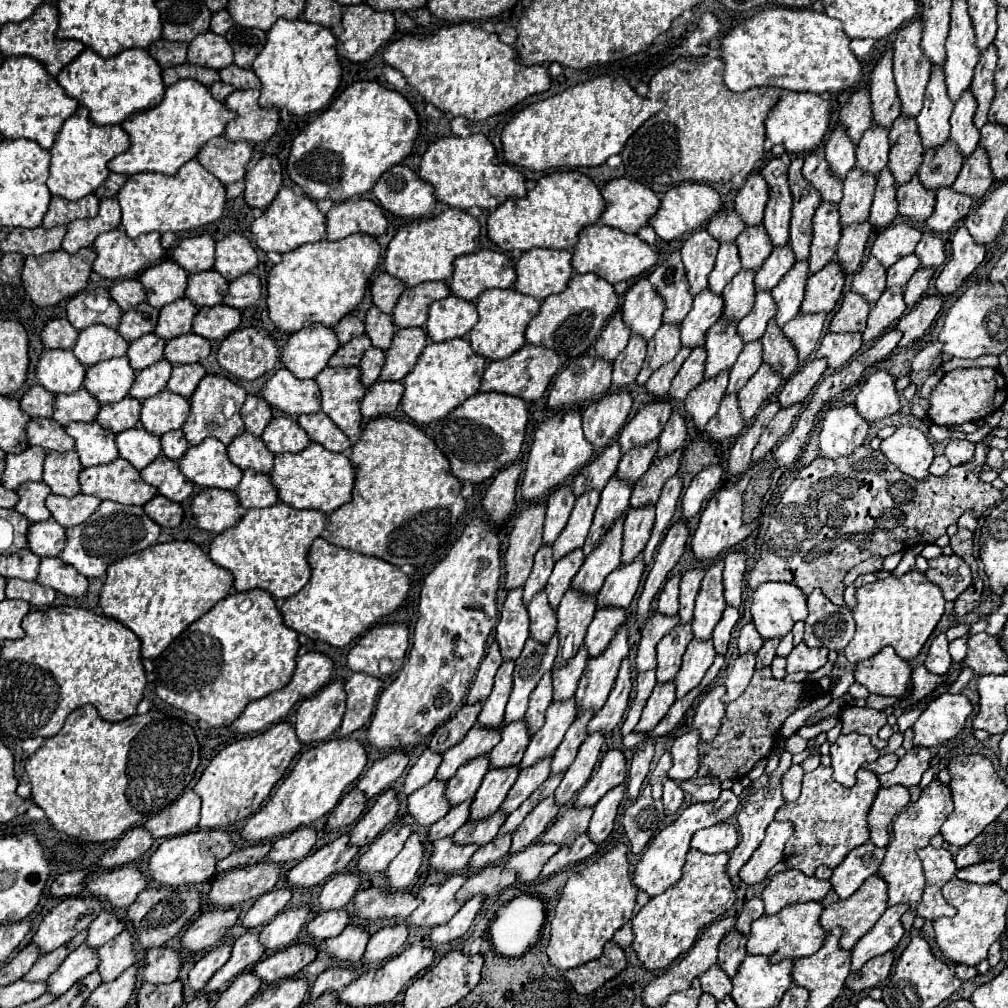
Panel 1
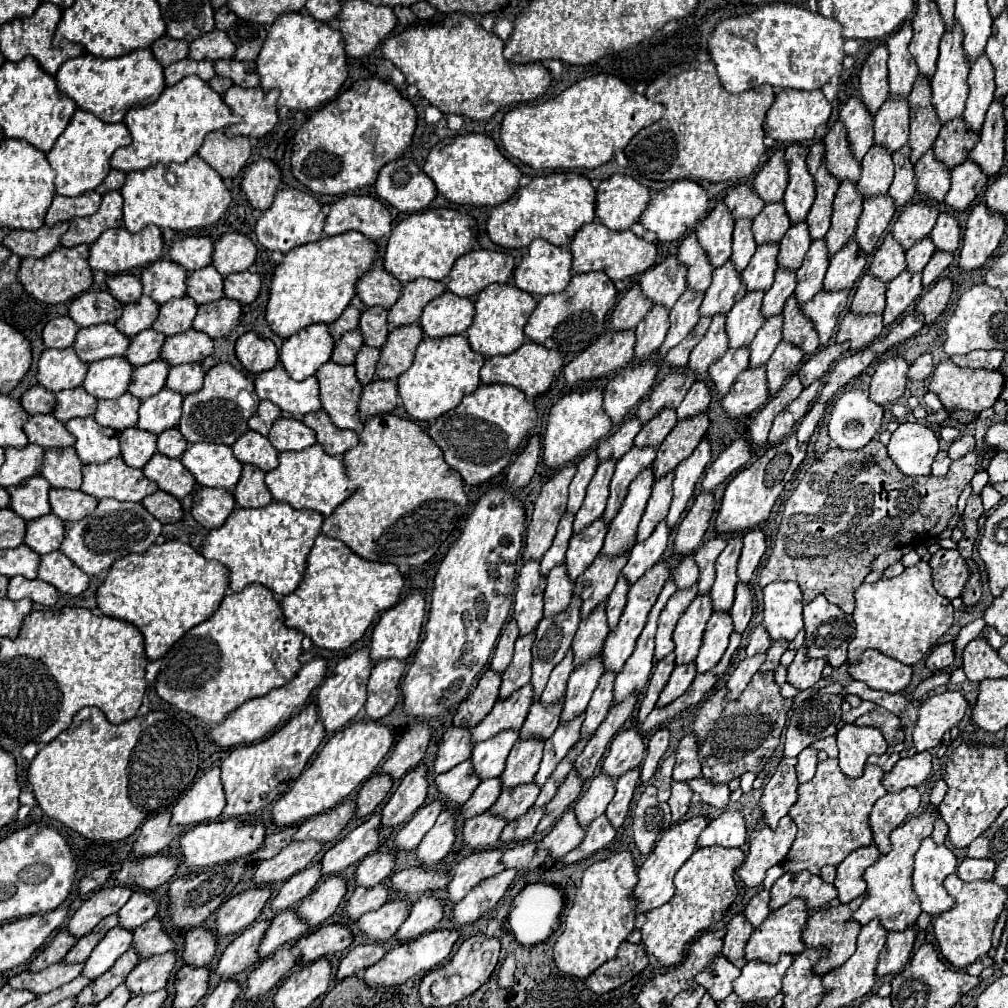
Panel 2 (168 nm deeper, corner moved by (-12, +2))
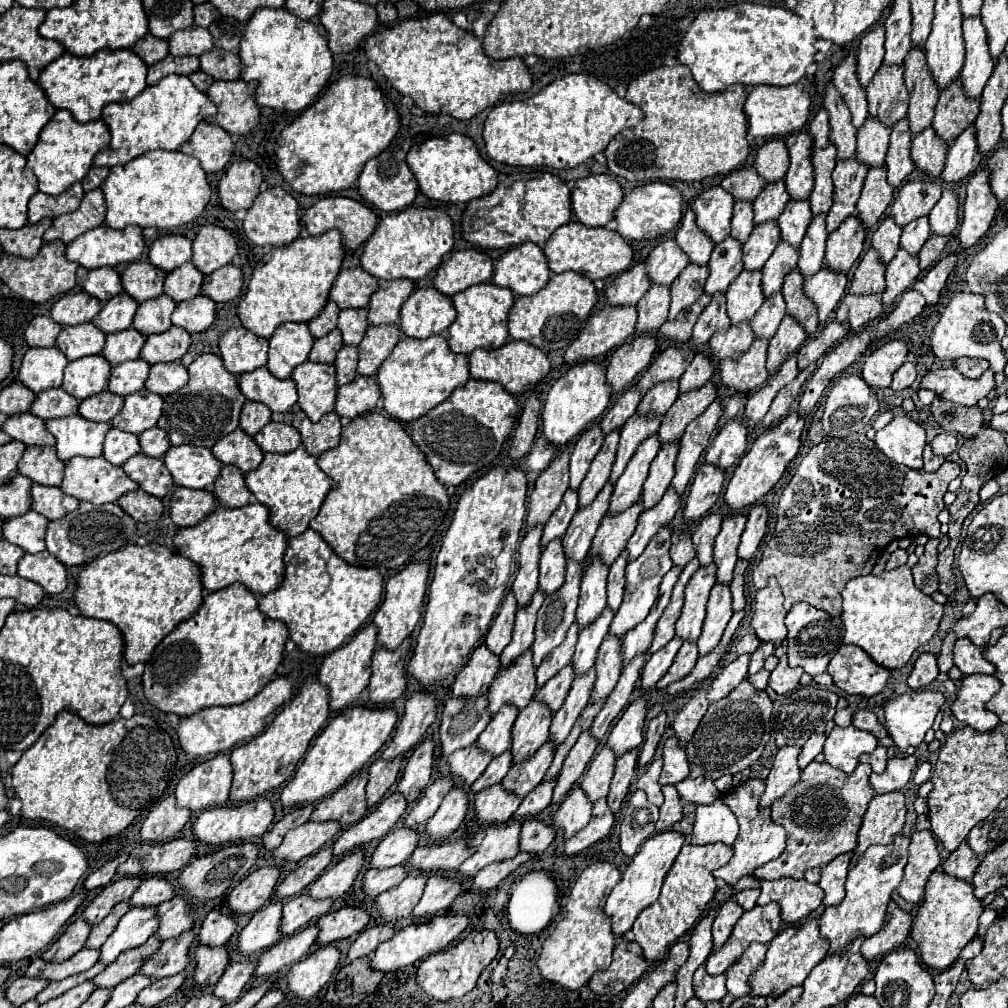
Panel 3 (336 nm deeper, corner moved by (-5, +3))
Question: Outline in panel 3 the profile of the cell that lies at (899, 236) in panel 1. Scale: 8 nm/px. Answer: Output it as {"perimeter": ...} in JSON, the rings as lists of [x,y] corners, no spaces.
{"perimeter":[[[909,180],[899,188],[891,204],[891,216],[899,226],[907,226],[919,216],[927,216],[937,204],[943,188],[935,180]]]}

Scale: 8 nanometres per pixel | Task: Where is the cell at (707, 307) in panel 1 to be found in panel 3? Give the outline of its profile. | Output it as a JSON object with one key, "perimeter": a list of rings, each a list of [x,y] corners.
{"perimeter":[[[727,236],[727,240],[715,244],[715,250],[709,260],[709,278],[705,282],[705,292],[711,296],[715,292],[725,292],[731,280],[739,276],[743,270],[743,260],[741,260],[741,242]]]}

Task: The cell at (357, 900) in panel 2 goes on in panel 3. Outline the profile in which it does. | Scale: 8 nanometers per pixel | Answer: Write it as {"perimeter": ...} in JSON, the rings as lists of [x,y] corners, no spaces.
{"perimeter":[[[391,866],[383,870],[371,868],[365,872],[363,890],[367,892],[369,898],[375,898],[381,892],[385,892],[387,888],[393,888],[395,884],[399,884],[405,876],[407,876],[407,866]]]}

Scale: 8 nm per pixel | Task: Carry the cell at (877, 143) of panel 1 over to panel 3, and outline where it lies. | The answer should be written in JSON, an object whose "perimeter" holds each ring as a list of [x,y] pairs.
{"perimeter":[[[881,64],[865,90],[869,100],[869,114],[877,116],[883,124],[893,126],[907,114],[909,92],[903,80],[903,66]]]}

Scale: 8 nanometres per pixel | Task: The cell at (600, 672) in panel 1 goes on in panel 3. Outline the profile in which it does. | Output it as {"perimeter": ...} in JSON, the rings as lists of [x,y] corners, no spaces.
{"perimeter":[[[661,526],[659,532],[651,538],[651,542],[647,544],[647,548],[643,550],[643,554],[635,560],[631,560],[627,564],[627,586],[625,586],[625,596],[623,596],[623,604],[617,610],[609,632],[617,634],[617,636],[625,636],[629,632],[631,626],[639,624],[651,610],[651,606],[657,600],[657,592],[659,592],[659,584],[663,580],[663,576],[667,574],[667,570],[673,566],[671,558],[669,558],[669,548],[671,548],[671,528],[669,526]]]}

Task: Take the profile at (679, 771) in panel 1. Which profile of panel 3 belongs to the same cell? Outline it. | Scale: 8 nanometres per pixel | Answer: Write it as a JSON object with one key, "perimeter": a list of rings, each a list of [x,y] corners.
{"perimeter":[[[675,736],[667,738],[663,744],[663,772],[659,776],[659,784],[679,784],[689,776],[689,762],[685,750],[679,746]]]}

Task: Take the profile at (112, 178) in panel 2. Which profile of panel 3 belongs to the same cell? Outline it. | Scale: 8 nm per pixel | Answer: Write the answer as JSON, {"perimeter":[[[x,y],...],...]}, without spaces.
{"perimeter":[[[91,166],[89,174],[81,180],[83,190],[85,190],[85,192],[89,192],[89,190],[99,188],[99,186],[103,184],[103,180],[107,178],[107,174],[109,174],[109,168],[97,168],[97,166]]]}

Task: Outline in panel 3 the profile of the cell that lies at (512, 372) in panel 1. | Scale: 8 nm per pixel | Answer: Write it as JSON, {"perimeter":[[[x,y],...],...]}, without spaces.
{"perimeter":[[[507,342],[505,346],[497,348],[497,350],[473,350],[469,354],[469,374],[475,380],[489,380],[489,382],[497,382],[503,384],[503,388],[511,394],[521,394],[521,392],[531,392],[539,380],[549,372],[549,360],[547,356],[531,346],[529,342]]]}

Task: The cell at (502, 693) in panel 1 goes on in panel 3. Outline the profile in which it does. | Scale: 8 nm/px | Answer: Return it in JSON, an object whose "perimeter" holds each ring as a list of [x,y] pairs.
{"perimeter":[[[537,588],[537,592],[533,594],[531,602],[523,608],[519,608],[517,612],[517,620],[515,620],[515,628],[513,628],[513,638],[507,644],[507,648],[501,652],[501,668],[507,668],[507,664],[511,664],[517,656],[521,656],[527,648],[531,648],[533,644],[533,630],[535,630],[535,614],[543,604],[545,594]]]}

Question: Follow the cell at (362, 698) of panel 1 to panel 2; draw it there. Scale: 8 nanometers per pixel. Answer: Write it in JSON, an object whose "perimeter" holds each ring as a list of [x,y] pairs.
{"perimeter":[[[390,659],[390,661],[378,661],[368,679],[368,701],[364,705],[366,719],[378,721],[384,715],[392,711],[392,707],[398,701],[398,687],[400,679],[404,675],[406,661]]]}

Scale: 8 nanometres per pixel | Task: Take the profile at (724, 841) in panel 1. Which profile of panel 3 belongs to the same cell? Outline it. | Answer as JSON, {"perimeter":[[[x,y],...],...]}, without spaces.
{"perimeter":[[[715,800],[713,804],[707,806],[697,806],[691,844],[703,846],[711,842],[723,842],[731,846],[735,838],[737,838],[735,814],[721,800]]]}

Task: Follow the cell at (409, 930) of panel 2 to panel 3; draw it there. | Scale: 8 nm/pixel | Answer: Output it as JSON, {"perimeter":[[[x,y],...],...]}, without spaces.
{"perimeter":[[[441,874],[431,876],[419,904],[413,910],[413,916],[427,916],[427,914],[445,912],[447,906],[459,896],[459,892],[461,892],[461,882],[441,876]]]}

